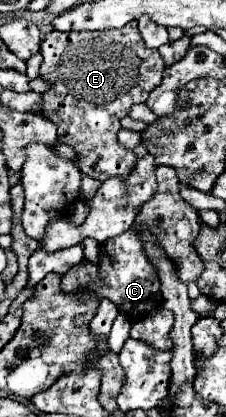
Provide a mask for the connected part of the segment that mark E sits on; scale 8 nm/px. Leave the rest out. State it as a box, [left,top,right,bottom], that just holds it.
[40,20,162,182]

